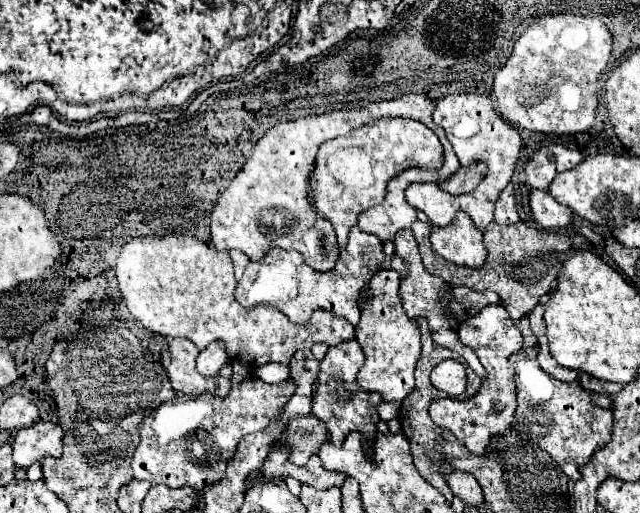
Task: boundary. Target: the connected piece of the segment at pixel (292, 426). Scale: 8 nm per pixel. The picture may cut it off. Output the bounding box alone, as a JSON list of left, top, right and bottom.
[280,414,328,466]

